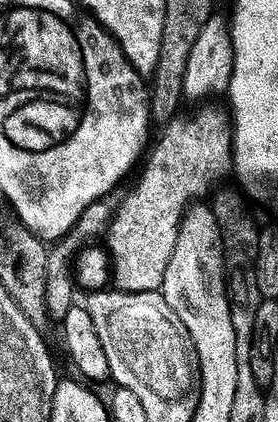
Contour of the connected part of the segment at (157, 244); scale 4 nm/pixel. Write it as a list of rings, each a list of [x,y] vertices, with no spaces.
[[[213,102],[201,107],[205,106],[182,128],[175,129],[169,140],[152,145],[144,161],[145,169],[144,164],[140,169],[141,181],[130,190],[129,198],[116,207],[103,244],[113,266],[111,284],[118,292],[151,294],[161,291],[185,213],[194,202],[204,201],[204,196],[228,172],[230,175],[234,171],[230,113],[224,107],[216,108]]]

